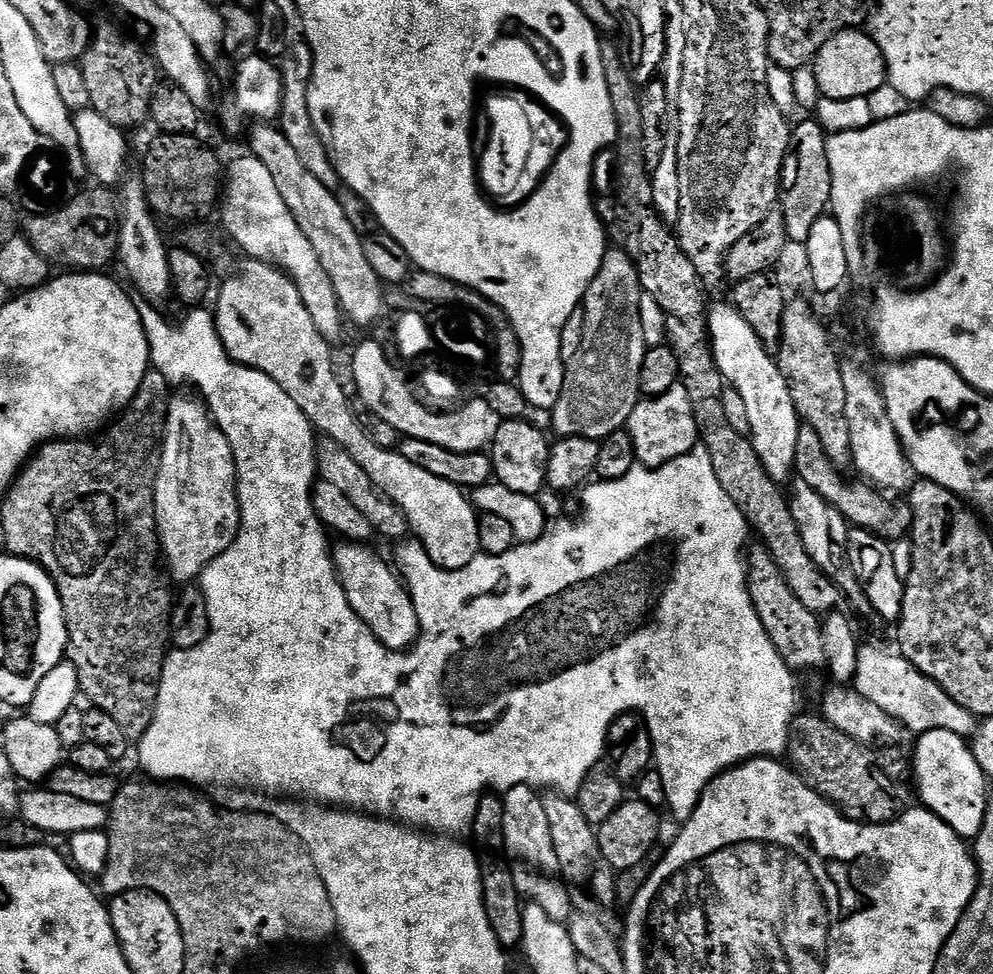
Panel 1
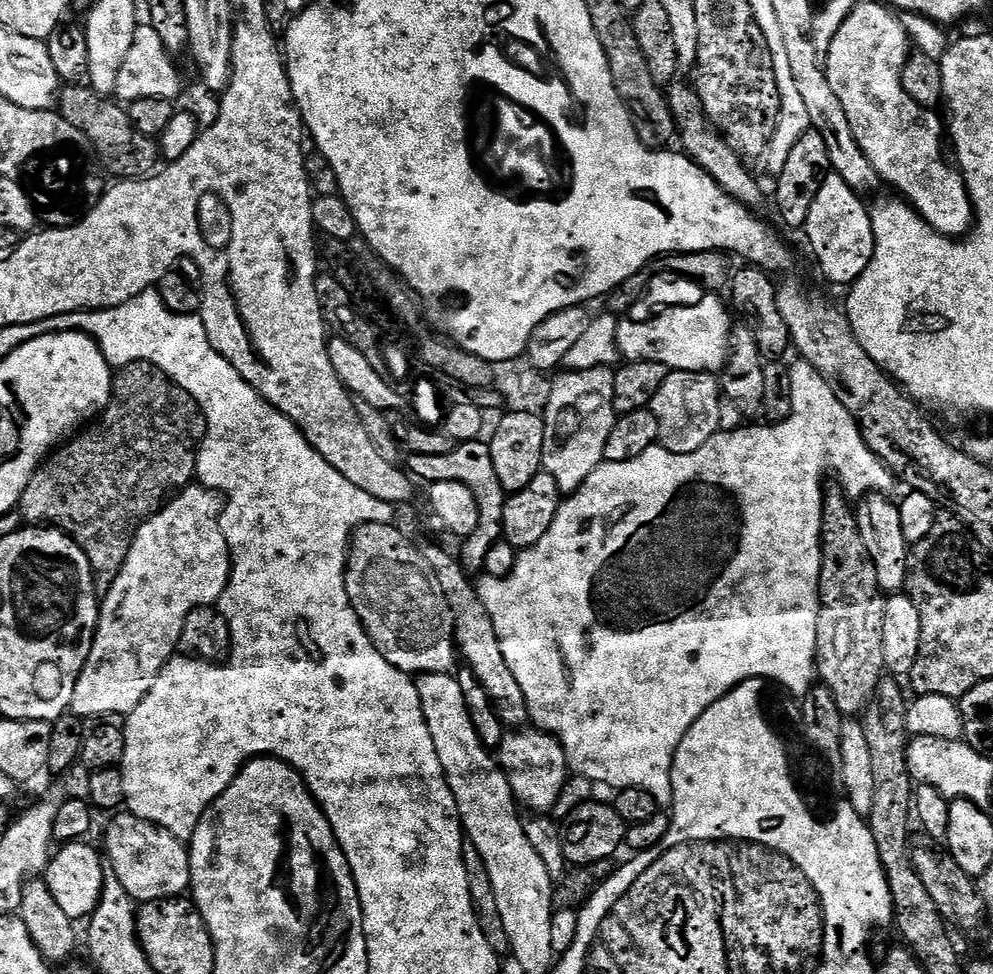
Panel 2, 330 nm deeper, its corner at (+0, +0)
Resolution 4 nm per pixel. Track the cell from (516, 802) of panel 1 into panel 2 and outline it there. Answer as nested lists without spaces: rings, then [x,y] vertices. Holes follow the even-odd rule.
[[[535,726],[505,731],[498,749],[498,763],[510,782],[512,795],[532,814],[551,813],[570,775],[566,750],[560,745],[558,737]]]

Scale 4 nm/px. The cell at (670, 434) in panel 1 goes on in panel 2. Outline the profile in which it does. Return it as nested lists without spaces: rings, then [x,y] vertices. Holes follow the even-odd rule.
[[[669,371],[666,382],[658,386],[650,410],[658,420],[659,447],[674,454],[690,454],[719,432],[718,400],[722,395],[717,377],[711,372]]]

